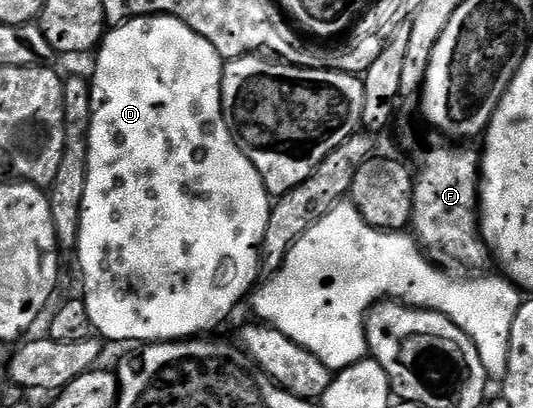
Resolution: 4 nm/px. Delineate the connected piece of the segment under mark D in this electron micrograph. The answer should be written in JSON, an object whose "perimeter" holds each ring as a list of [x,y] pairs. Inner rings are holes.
{"perimeter":[[[137,16],[125,24],[112,27],[104,35],[97,55],[95,77],[92,75],[89,83],[91,103],[98,107],[91,113],[85,198],[81,206],[77,245],[79,272],[83,275],[84,293],[82,292],[81,299],[85,302],[85,310],[89,310],[89,322],[96,333],[100,332],[98,335],[104,341],[116,340],[119,344],[127,344],[130,340],[184,340],[210,333],[207,331],[217,327],[238,306],[239,299],[243,295],[244,299],[256,287],[260,279],[259,247],[265,238],[265,226],[269,226],[273,203],[261,174],[257,174],[257,166],[253,166],[253,162],[245,158],[223,117],[221,82],[225,62],[217,54],[217,50],[213,50],[213,46],[209,46],[209,42],[201,38],[201,34],[172,16]]]}

